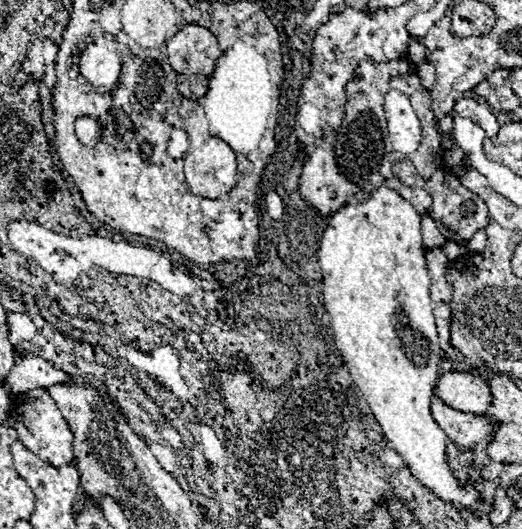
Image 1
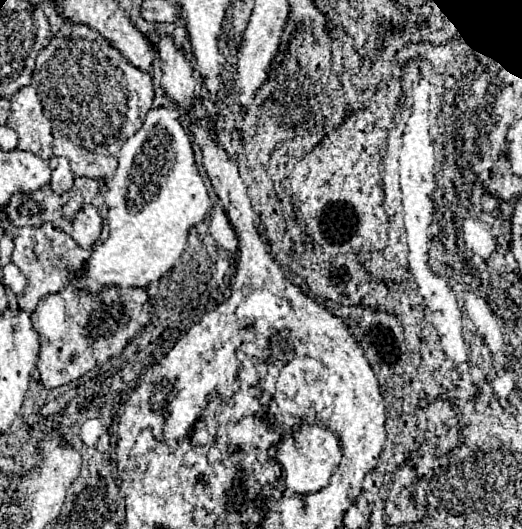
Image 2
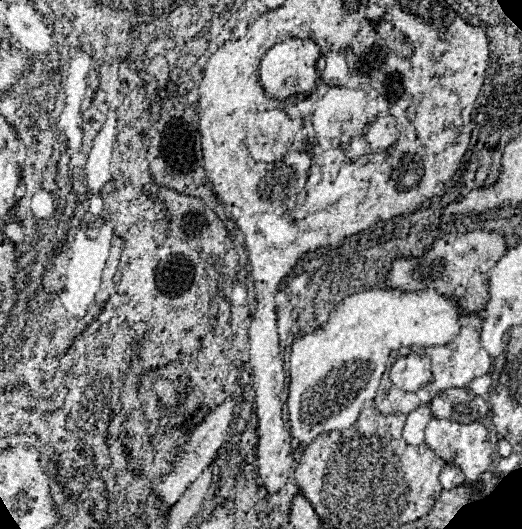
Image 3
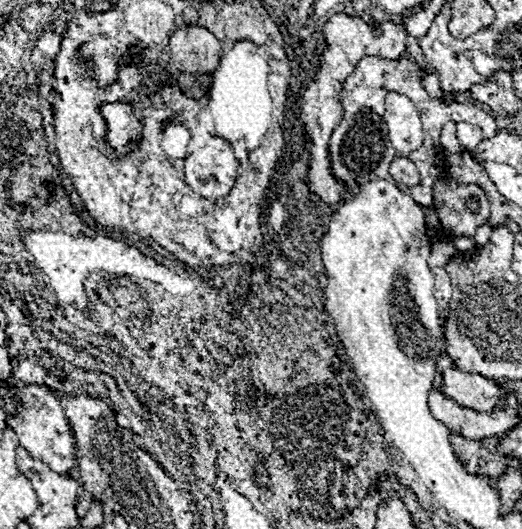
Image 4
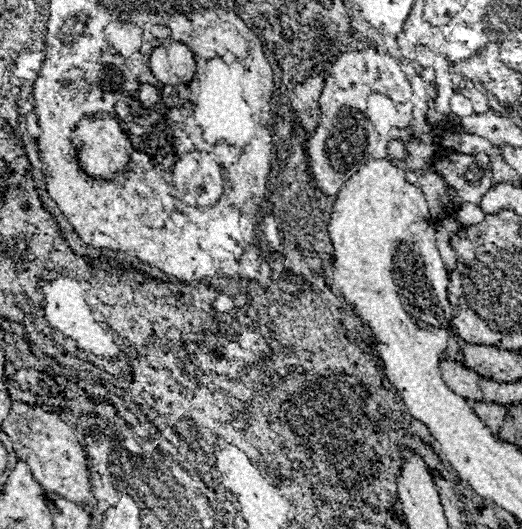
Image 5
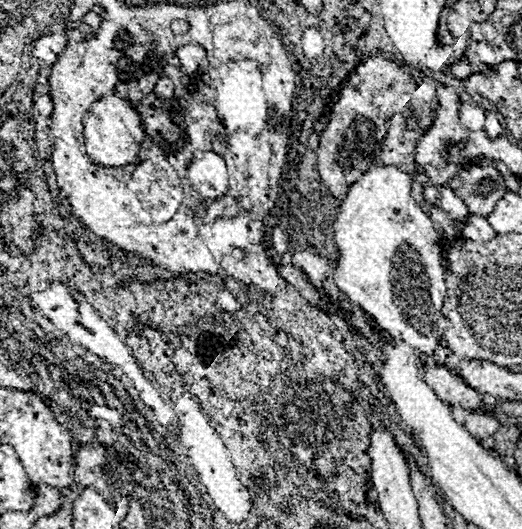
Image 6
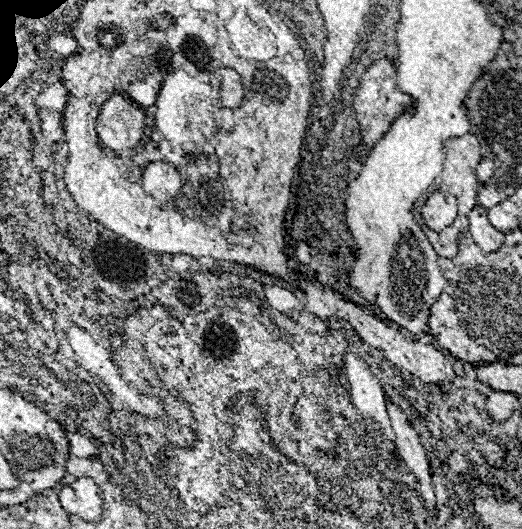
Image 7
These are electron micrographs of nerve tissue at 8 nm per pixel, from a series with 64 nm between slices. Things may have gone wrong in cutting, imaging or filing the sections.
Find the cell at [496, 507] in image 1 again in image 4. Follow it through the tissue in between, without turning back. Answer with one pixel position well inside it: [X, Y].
[511, 487]

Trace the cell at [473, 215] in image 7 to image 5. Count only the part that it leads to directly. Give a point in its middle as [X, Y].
[468, 214]

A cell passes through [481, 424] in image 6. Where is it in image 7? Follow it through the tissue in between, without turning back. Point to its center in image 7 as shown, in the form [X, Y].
[500, 406]

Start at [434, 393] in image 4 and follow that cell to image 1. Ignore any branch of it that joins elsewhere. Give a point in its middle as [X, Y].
[465, 430]

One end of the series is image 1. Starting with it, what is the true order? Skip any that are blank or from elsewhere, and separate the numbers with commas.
1, 4, 5, 6, 2, 3, 7

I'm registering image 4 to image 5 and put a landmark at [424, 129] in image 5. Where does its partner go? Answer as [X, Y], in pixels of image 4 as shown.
[430, 150]

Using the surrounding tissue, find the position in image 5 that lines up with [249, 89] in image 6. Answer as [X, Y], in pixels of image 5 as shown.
[233, 90]

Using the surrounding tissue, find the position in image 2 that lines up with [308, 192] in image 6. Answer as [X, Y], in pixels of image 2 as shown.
[175, 306]

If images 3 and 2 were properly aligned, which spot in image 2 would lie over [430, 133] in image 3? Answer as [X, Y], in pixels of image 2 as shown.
[154, 449]

